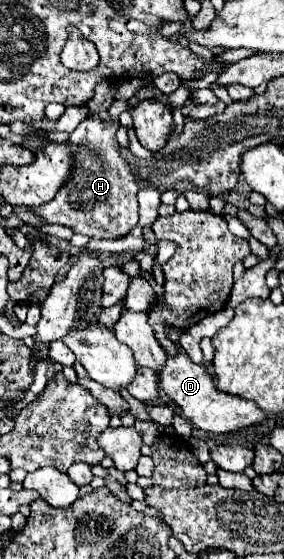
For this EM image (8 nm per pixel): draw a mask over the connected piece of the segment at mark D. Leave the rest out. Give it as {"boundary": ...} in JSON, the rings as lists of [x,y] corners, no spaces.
{"boundary":[[[176,342],[176,348],[178,348],[176,356],[166,356],[164,370],[160,370],[158,374],[158,386],[164,394],[168,394],[180,406],[182,416],[190,420],[194,428],[214,432],[214,434],[224,434],[224,432],[234,432],[238,428],[246,428],[252,424],[260,424],[268,418],[266,412],[262,412],[254,402],[216,390],[214,378],[206,372],[206,368],[194,364],[178,342]]]}

